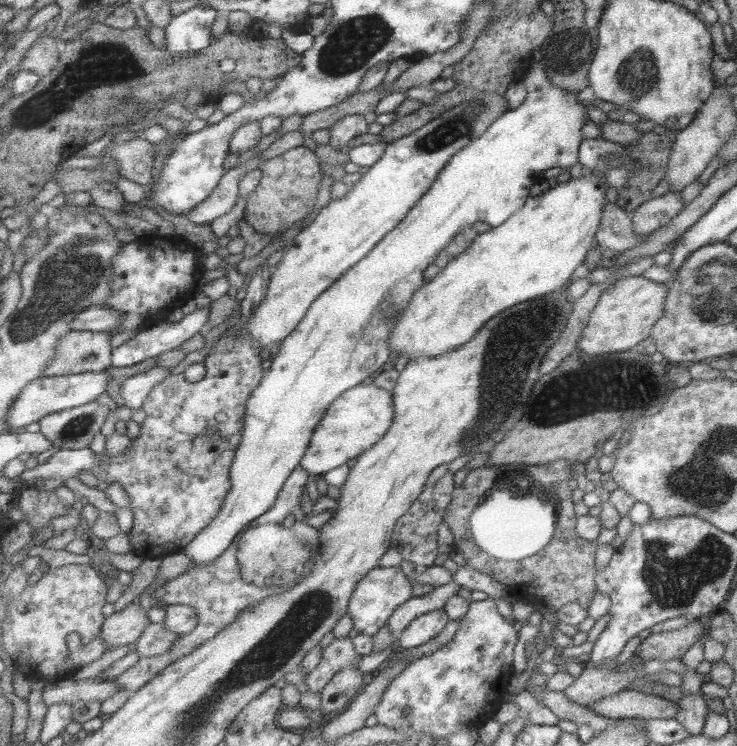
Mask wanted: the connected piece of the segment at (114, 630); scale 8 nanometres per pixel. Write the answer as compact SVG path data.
M137 600L124 610L113 613L106 618L102 627L101 637L107 644L106 649L135 644L141 639L149 623L147 609L141 606Z

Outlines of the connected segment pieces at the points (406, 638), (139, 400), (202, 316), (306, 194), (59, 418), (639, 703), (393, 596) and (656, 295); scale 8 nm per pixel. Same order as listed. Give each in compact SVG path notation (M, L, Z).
M445 610L429 612L416 619L402 634L397 637L399 645L404 649L415 648L435 639L450 622L451 618Z
M153 366L146 372L137 373L122 383L120 395L124 405L131 410L142 408L147 397L163 379L171 376L172 368Z
M209 307L196 308L192 313L185 315L178 322L169 322L163 319L152 326L139 330L139 333L137 333L133 339L114 350L112 365L119 368L123 368L123 366L133 366L133 364L139 364L147 360L147 358L159 357L165 352L175 352L175 350L180 348L183 342L187 342L187 340L191 340L195 334L202 334L207 330L209 312L211 312Z
M304 145L264 162L262 171L262 182L247 196L244 220L256 232L274 235L303 221L313 210L325 173L321 172L319 156Z
M95 401L51 413L41 418L38 424L40 431L53 441L54 450L84 449L101 433L105 420L109 422L111 410Z
M623 690L607 696L586 707L603 717L614 719L675 718L678 705L658 697L657 694L643 694L635 690Z
M401 566L375 568L357 586L350 601L348 614L352 617L354 630L375 637L381 628L386 627L391 616L413 597L414 584Z
M640 275L618 278L601 292L587 324L581 331L577 348L589 356L634 348L638 342L649 336L651 327L661 317L667 289L669 283L657 283Z

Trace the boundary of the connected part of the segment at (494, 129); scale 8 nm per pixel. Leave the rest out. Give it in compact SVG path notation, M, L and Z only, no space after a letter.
M532 61L530 66L529 72L520 82L527 91L523 103L514 110L507 109L483 134L457 152L412 212L364 260L353 265L319 296L296 330L283 340L261 385L249 397L243 440L231 469L233 487L213 523L183 550L191 558L191 568L203 569L219 559L249 524L273 508L285 482L293 474L293 470L300 466L309 450L317 425L335 399L339 399L350 388L365 382L369 376L375 376L391 358L391 348L387 342L391 338L391 330L397 324L397 318L409 306L413 294L425 284L425 271L437 261L453 239L467 231L475 222L485 222L492 228L500 226L529 197L531 176L547 168L568 168L578 163L578 151L583 138L582 119L587 107L577 102L577 92L563 91L554 86L542 71L540 62Z

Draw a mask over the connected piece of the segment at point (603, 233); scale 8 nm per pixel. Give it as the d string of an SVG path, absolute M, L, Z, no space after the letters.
M605 201L600 213L599 227L594 236L598 247L621 252L647 241L647 237L647 234L637 236L633 232L629 213Z

